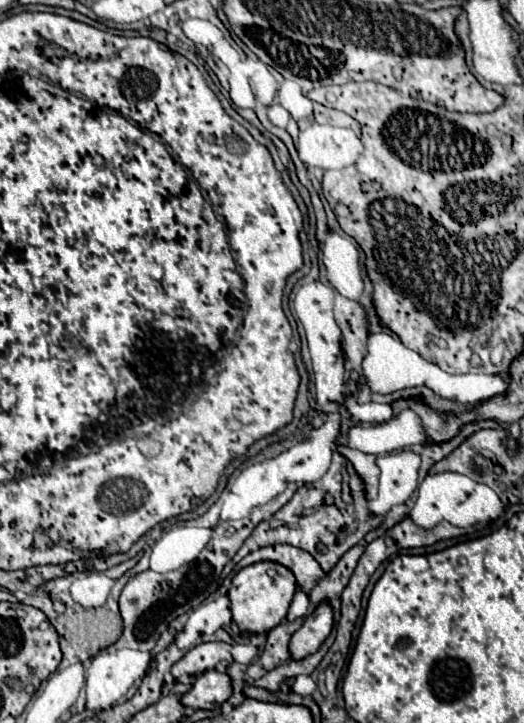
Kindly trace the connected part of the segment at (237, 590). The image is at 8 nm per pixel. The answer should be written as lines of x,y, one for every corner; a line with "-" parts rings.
273,561
247,565
233,577
231,589
227,593
231,601
229,609
233,613
233,621
237,623
241,633
249,633
249,635
267,633
285,619
295,591
297,591
297,583
287,567

